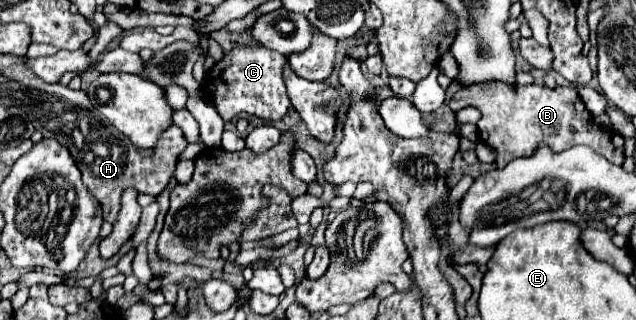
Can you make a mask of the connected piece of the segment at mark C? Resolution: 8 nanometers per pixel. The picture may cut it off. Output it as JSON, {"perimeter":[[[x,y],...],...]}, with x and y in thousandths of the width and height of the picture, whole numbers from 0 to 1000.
{"perimeter":[[[373,144],[363,163],[354,163],[351,181],[325,219],[322,238],[322,306],[335,319],[338,344],[354,381],[376,369],[379,356],[404,363],[410,375],[442,375],[454,338],[454,300],[448,275],[448,175],[417,144]]]}

